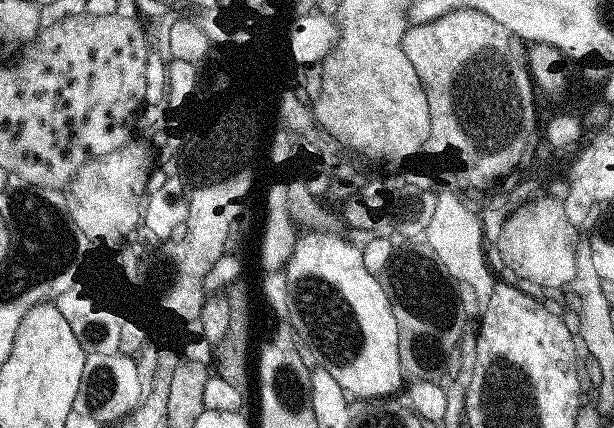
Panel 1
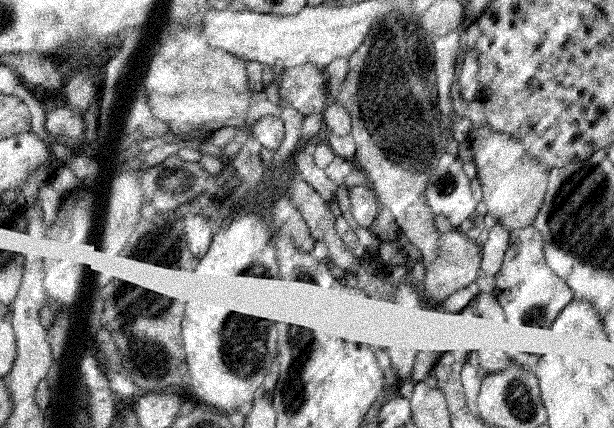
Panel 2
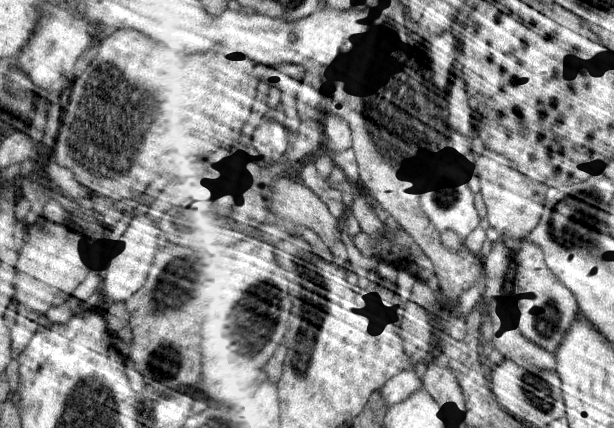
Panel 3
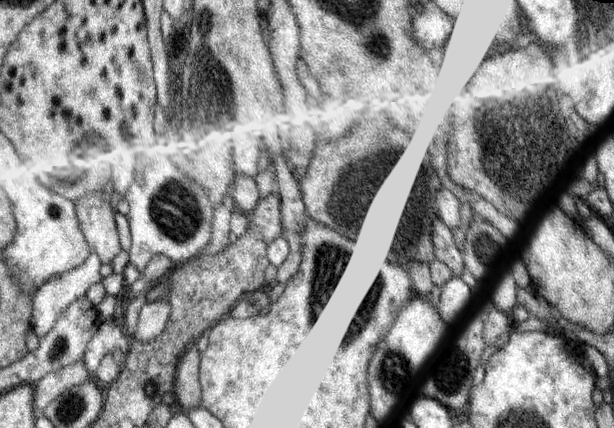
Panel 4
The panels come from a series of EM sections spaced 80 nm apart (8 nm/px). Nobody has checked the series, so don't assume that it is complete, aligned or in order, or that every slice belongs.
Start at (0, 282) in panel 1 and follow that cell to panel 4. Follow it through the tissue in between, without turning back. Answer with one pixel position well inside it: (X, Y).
(48, 242)

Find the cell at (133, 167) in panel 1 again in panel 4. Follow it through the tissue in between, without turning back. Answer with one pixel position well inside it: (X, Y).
(97, 225)

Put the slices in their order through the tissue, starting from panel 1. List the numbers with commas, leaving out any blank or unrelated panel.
1, 2, 3, 4

